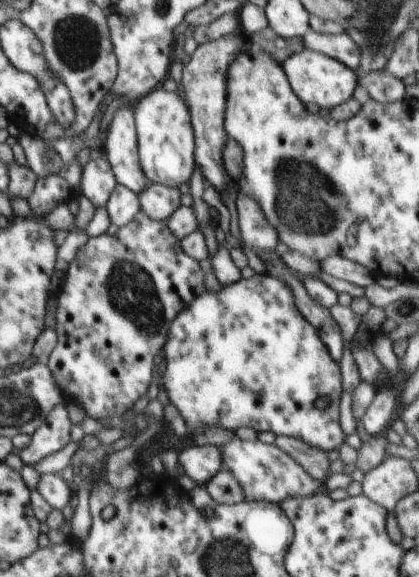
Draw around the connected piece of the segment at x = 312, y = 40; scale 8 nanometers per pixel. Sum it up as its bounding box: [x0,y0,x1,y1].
[302,30,360,72]

